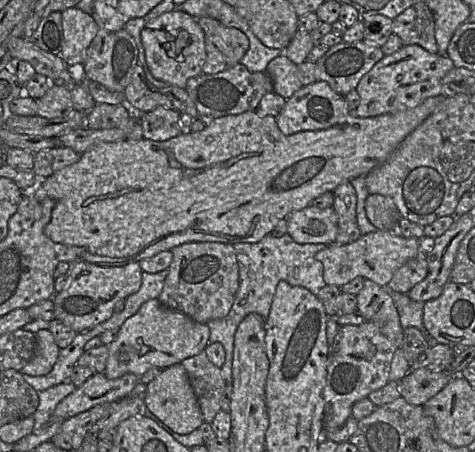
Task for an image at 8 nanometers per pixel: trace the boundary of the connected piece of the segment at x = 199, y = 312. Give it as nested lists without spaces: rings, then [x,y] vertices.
[[[191,242],[174,247],[162,292],[157,298],[169,309],[179,311],[198,323],[207,324],[224,318],[233,304],[239,287],[236,251],[231,244]]]

